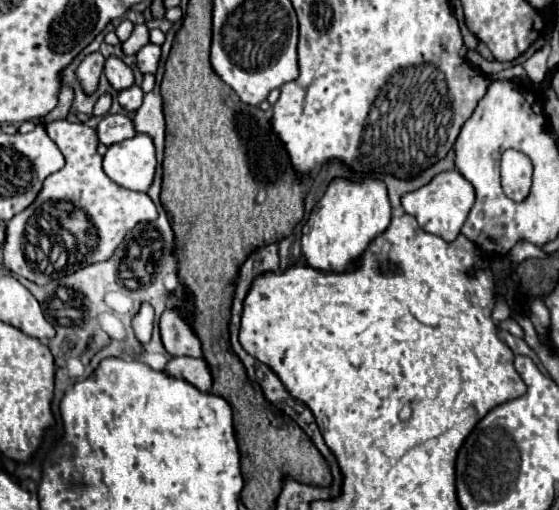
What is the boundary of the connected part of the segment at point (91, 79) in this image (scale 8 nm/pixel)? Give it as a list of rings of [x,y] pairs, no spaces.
[[[98,51],[86,55],[82,59],[82,63],[78,65],[76,77],[78,77],[78,83],[86,95],[92,95],[98,89],[102,69],[104,69],[104,57]]]

